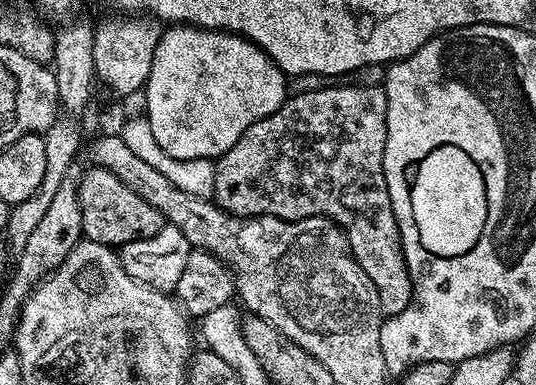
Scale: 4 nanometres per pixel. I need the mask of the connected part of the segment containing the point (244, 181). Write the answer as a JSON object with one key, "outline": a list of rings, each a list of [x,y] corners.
{"outline":[[[331,85],[285,99],[279,109],[250,125],[235,145],[215,160],[214,201],[223,211],[241,217],[273,215],[279,219],[305,219],[322,215],[333,219],[348,234],[358,265],[374,281],[381,312],[390,316],[402,313],[410,305],[412,282],[384,176],[387,108],[388,98],[380,87]]]}

